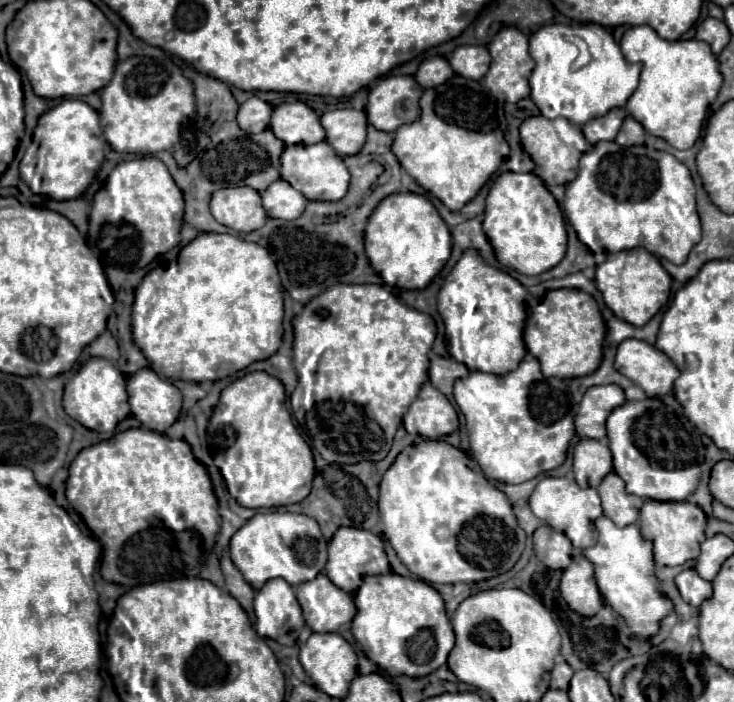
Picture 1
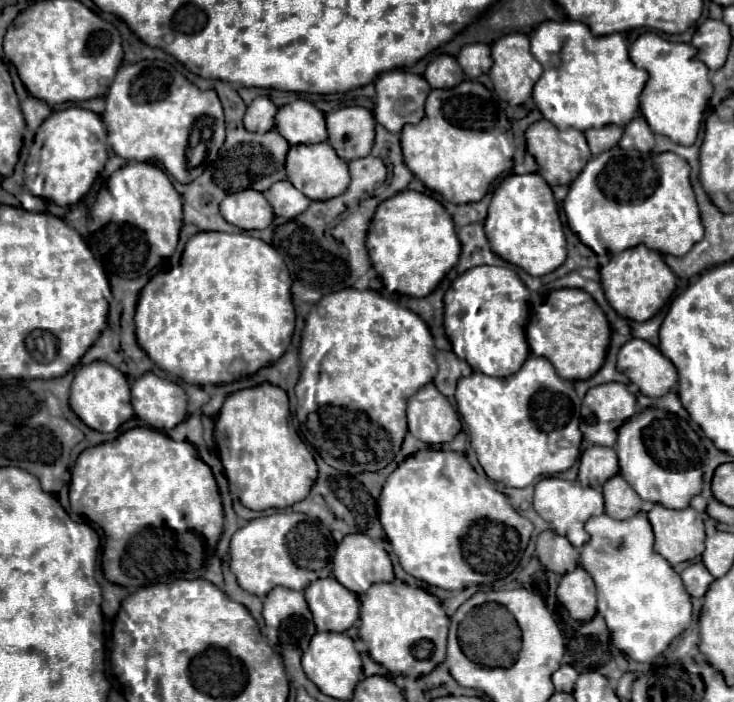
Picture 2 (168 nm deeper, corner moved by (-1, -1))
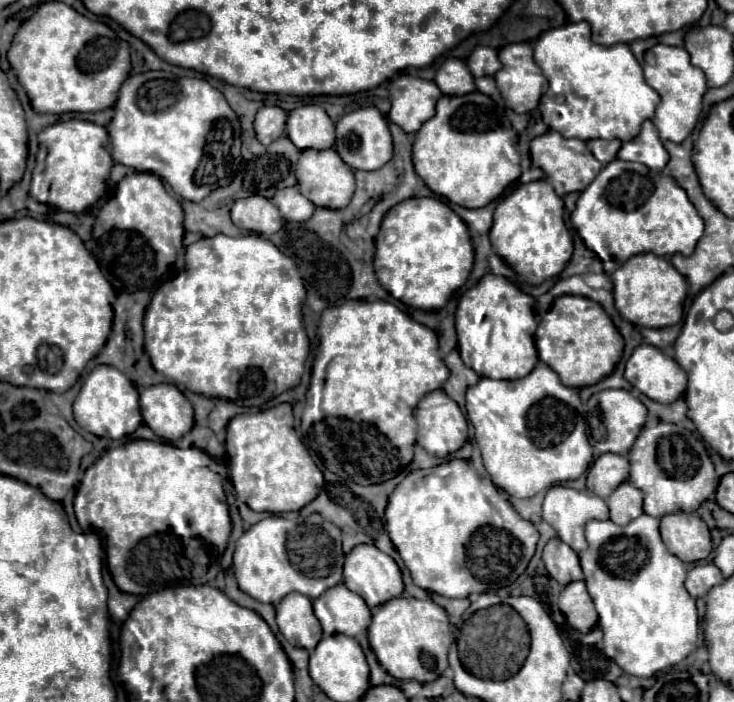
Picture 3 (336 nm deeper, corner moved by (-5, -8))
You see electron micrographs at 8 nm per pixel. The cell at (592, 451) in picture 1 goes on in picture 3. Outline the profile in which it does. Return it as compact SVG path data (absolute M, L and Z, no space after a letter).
M601 454L589 468L587 490L599 498L607 498L629 476L629 462L621 454Z

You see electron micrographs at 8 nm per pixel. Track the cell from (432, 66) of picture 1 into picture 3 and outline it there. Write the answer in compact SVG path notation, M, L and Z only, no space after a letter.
M447 58L441 68L437 70L435 84L439 84L439 90L449 96L461 96L475 90L475 80L471 72L467 70L463 60Z

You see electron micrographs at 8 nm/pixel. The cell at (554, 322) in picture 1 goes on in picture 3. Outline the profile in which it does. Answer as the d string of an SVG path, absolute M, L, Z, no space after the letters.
M559 296L539 322L535 346L539 358L559 374L563 384L583 388L597 384L613 372L623 352L623 336L613 326L601 304L585 296Z

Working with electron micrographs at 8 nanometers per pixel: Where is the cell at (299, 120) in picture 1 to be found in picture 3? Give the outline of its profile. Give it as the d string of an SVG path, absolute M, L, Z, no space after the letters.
M301 106L289 112L287 138L299 150L325 150L335 144L335 124L321 106Z

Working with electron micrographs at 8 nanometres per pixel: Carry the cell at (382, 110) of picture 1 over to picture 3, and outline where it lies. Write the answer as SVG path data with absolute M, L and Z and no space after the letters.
M409 74L397 76L389 82L391 110L387 118L401 126L403 132L417 132L431 116L435 116L435 102L441 92L433 80L421 80Z

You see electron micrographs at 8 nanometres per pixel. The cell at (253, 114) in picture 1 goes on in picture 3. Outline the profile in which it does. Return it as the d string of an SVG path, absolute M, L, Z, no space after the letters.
M261 106L255 116L255 132L259 136L259 142L265 146L275 142L283 134L285 122L287 122L285 110L281 110L279 106Z

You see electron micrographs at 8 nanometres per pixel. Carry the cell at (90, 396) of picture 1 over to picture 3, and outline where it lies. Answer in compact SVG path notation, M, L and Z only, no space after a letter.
M95 366L89 376L85 378L75 404L73 404L73 414L75 422L95 434L95 436L105 436L111 440L121 440L127 434L135 432L135 428L141 424L141 412L139 412L139 394L133 386L133 382L119 372L113 366Z

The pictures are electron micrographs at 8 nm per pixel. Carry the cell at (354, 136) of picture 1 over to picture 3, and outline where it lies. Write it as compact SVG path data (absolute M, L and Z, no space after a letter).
M361 108L351 114L345 114L337 124L337 142L335 148L343 162L353 170L377 170L387 164L393 156L393 140L385 116L377 108Z

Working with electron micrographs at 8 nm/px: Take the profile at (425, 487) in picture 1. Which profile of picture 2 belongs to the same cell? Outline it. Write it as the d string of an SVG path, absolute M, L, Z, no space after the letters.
M419 451L407 457L383 485L379 499L379 519L385 535L405 573L439 589L465 589L469 585L489 585L505 579L517 565L529 543L533 523L521 517L507 497L499 493L489 479L485 485L467 457L457 451Z

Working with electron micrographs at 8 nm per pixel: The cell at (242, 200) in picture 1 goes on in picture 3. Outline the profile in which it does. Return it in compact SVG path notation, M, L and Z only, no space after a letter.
M249 196L237 200L231 208L231 220L237 228L263 236L271 236L283 226L279 210L263 196Z

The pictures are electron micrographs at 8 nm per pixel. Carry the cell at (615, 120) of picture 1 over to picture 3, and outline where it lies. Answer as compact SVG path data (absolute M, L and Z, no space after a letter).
M597 138L597 140L589 140L587 146L599 162L607 164L607 162L617 158L617 152L621 148L621 140L601 140L601 138Z

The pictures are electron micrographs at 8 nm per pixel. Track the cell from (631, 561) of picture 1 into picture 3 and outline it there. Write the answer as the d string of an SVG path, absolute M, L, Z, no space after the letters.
M641 514L627 526L617 526L611 520L591 520L585 538L589 548L579 554L579 560L597 608L605 656L639 678L649 678L689 656L699 634L695 598L683 586L687 566L669 554L661 542L659 518Z

